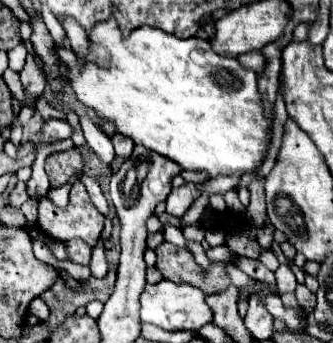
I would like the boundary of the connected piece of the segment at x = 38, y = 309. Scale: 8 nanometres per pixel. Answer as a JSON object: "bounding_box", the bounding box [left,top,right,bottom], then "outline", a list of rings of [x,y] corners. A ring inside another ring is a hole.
{"bounding_box":[29,299,49,321],"outline":[[[33,299],[29,305],[29,311],[39,319],[39,321],[47,321],[49,319],[49,307],[41,301],[41,299]]]}

